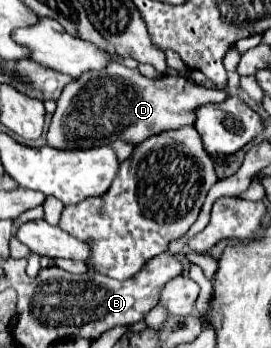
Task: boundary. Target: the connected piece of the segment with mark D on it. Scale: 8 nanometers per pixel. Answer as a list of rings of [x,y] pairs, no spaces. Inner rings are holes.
[[[115,62],[103,72],[87,72],[63,88],[63,94],[57,100],[57,112],[53,114],[47,132],[47,142],[61,150],[97,148],[115,140],[131,140],[139,144],[163,130],[193,124],[197,108],[225,100],[227,94],[223,90],[201,88],[189,78],[161,76],[157,80],[149,80],[141,76],[139,70],[131,70]]]

